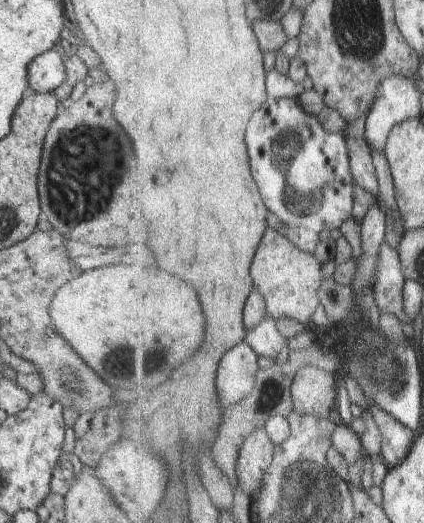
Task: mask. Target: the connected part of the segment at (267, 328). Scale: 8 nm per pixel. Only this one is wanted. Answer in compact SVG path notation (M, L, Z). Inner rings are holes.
M270 317L264 320L254 331L248 335L248 341L259 351L261 356L272 358L280 357L280 353L288 347L288 338L278 327L277 318Z

